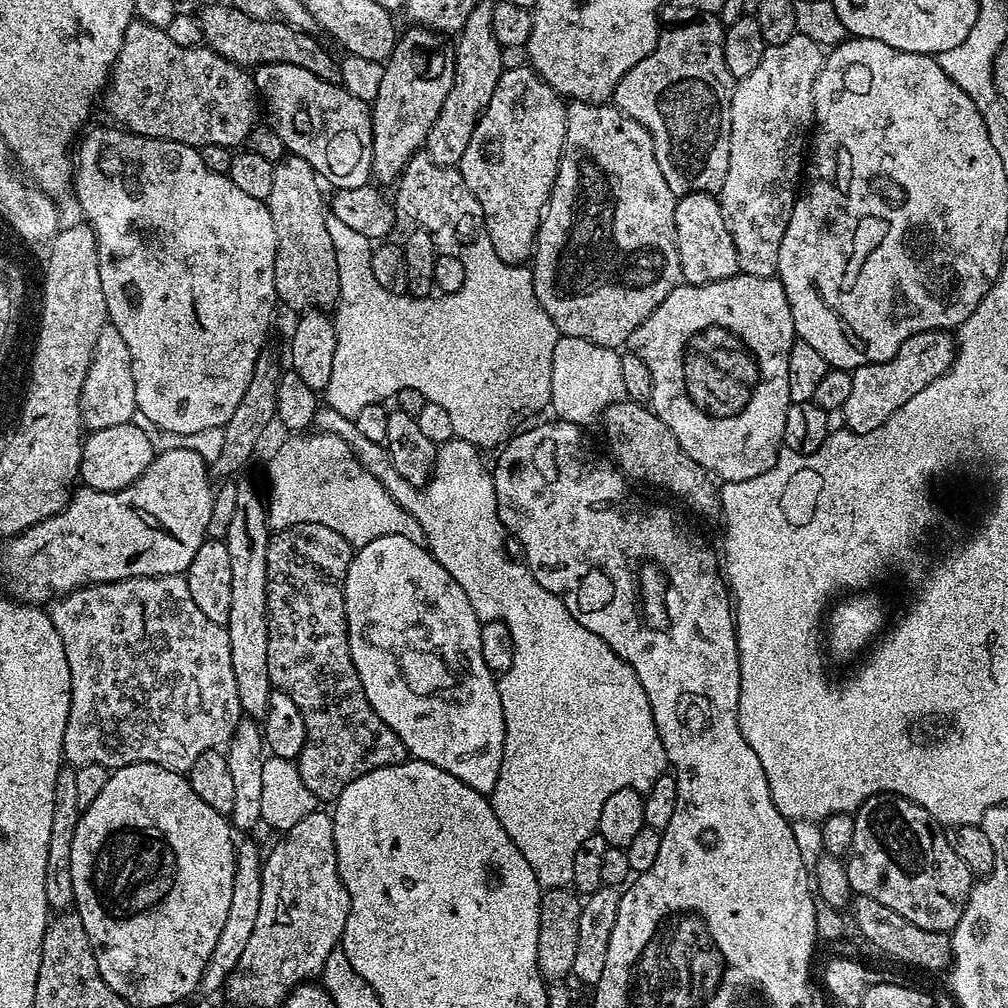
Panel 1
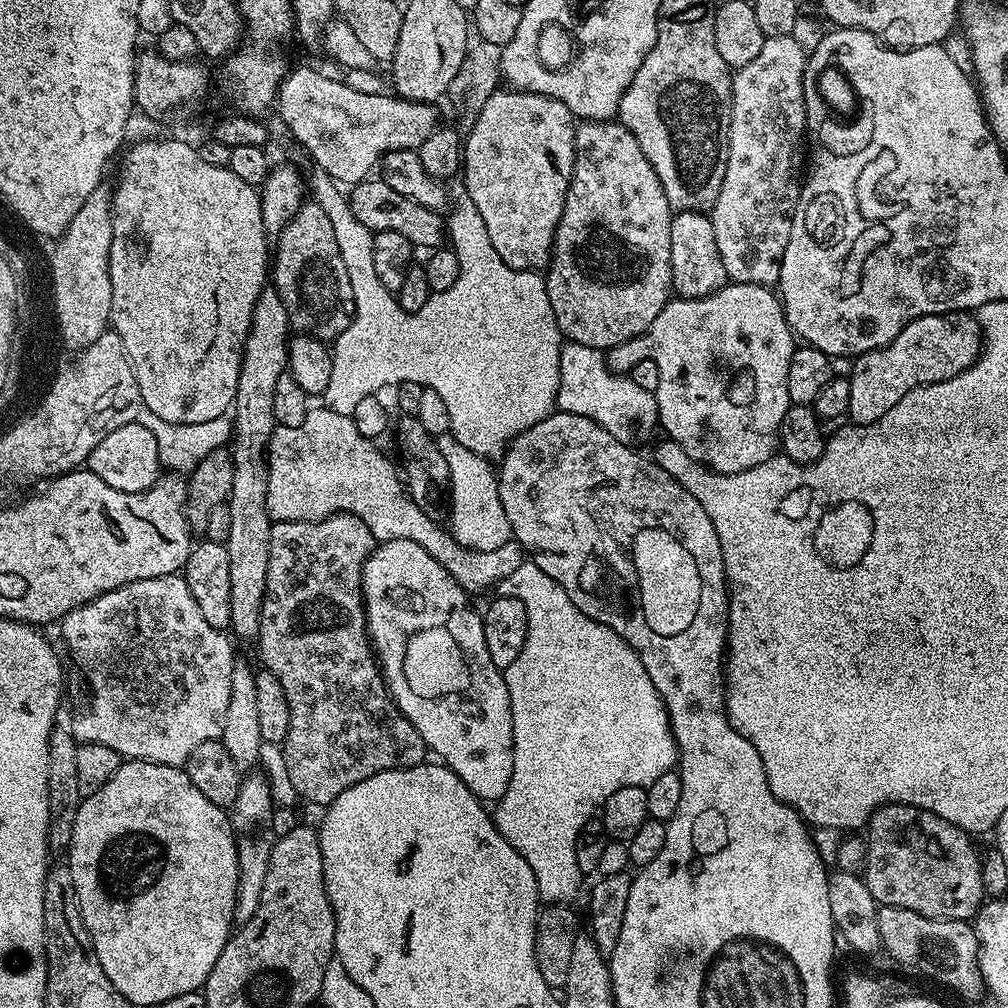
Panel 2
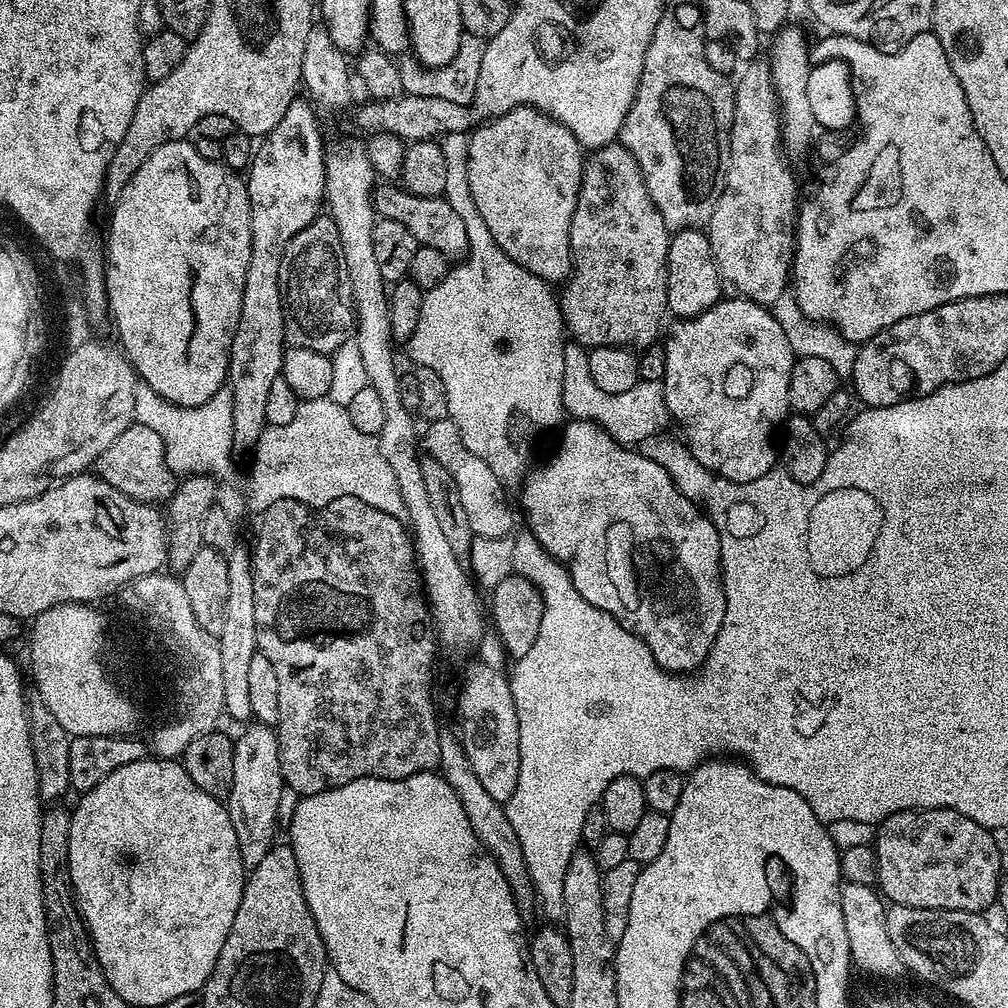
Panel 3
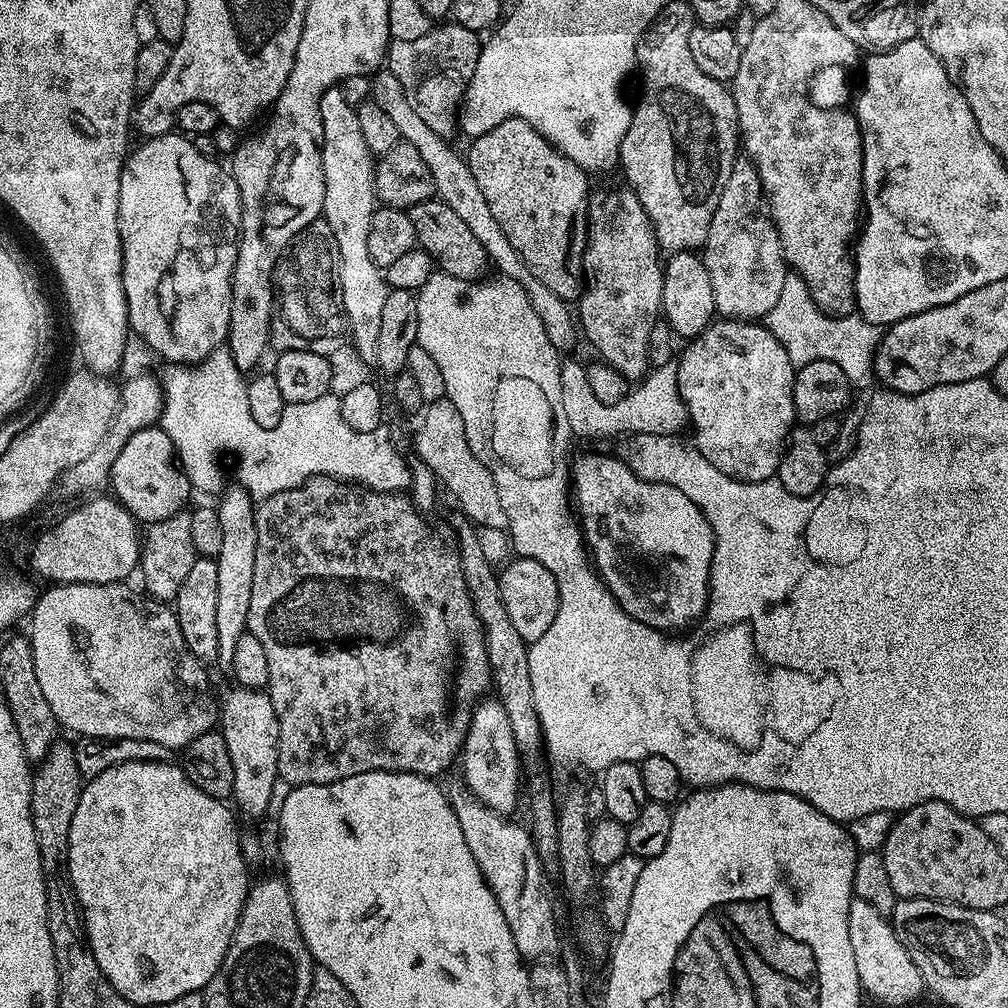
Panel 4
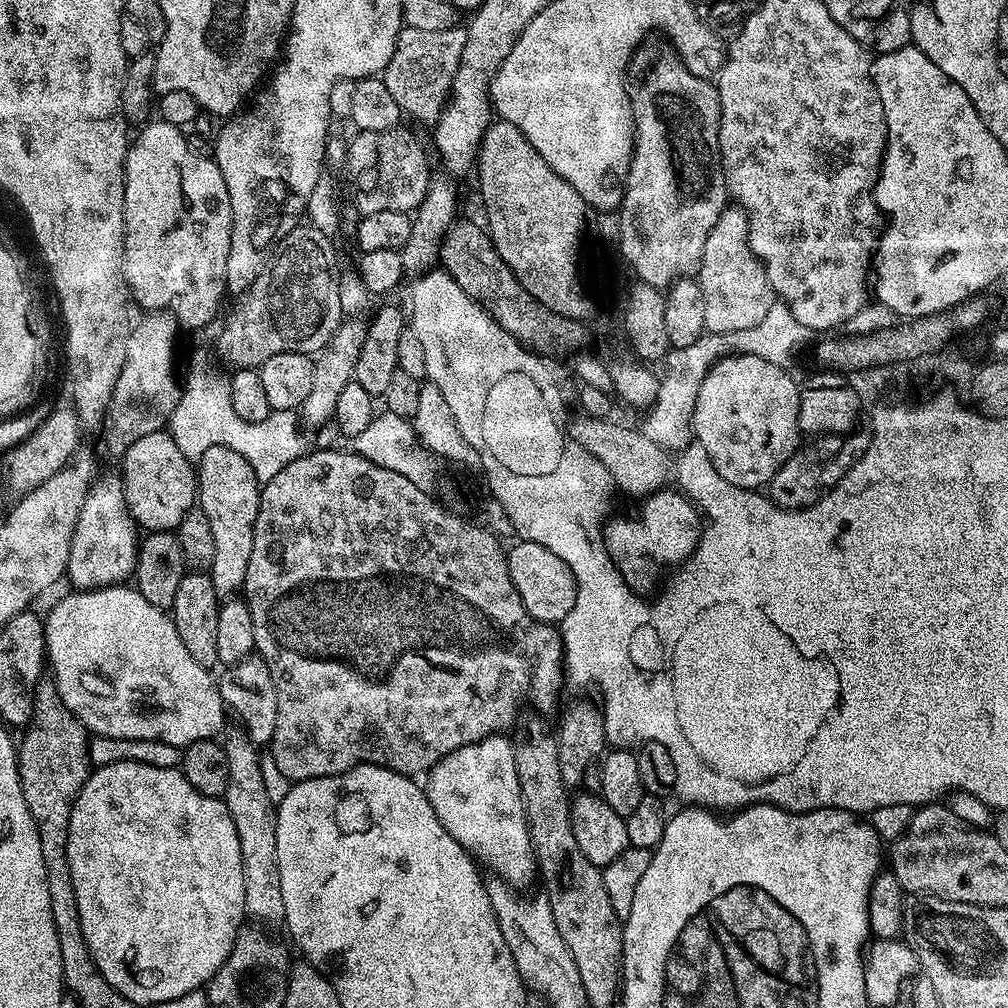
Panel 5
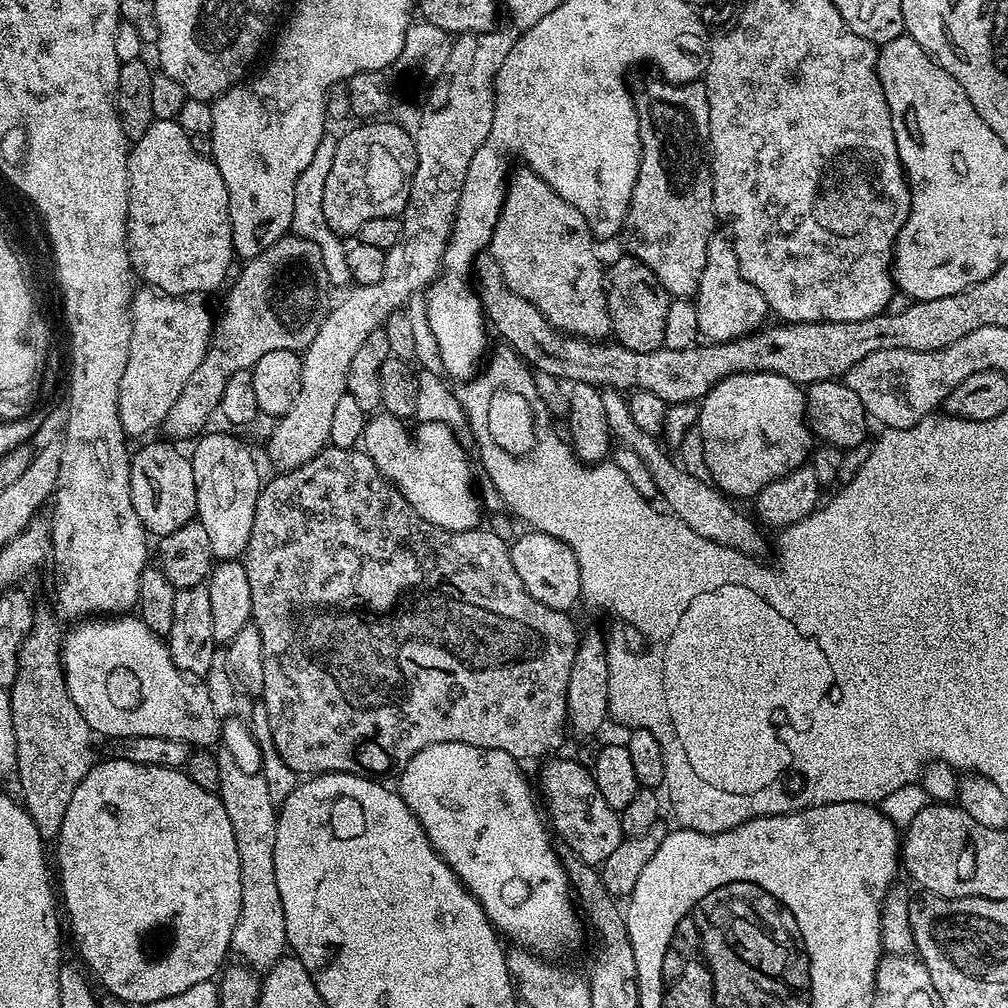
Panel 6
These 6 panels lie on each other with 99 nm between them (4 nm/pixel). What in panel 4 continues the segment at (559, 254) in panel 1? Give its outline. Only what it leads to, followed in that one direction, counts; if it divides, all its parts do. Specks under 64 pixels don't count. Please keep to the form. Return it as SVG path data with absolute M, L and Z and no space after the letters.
M631 187L612 188L609 192L600 192L591 197L588 202L588 245L584 251L584 271L586 273L586 287L578 301L580 307L580 316L578 312L578 328L582 333L583 339L588 339L592 343L592 348L597 352L599 359L603 363L609 364L614 370L618 370L618 374L624 376L625 381L639 382L648 375L650 365L648 362L648 347L650 346L650 330L657 324L662 316L662 282L664 281L664 269L661 259L662 253L659 244L656 242L656 235L652 229L650 218L646 214L646 210L642 206L642 202L638 202L636 193Z

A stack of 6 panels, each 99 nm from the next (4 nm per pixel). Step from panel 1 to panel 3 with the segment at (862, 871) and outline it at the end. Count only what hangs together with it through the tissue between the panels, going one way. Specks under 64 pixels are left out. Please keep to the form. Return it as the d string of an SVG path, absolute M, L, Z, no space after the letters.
M921 808L890 814L875 829L874 847L878 858L878 891L885 901L902 906L929 908L930 910L958 910L983 913L996 902L1000 885L1000 848L989 829L974 818L958 814L949 808Z

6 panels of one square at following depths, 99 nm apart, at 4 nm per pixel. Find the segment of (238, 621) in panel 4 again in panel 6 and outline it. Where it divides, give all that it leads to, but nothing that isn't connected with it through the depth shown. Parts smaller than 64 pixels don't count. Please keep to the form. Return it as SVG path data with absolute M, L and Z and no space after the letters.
M211 432L201 435L195 441L196 449L190 452L196 487L195 519L206 526L206 534L210 534L213 557L235 560L243 557L250 542L262 479L251 450L238 437Z

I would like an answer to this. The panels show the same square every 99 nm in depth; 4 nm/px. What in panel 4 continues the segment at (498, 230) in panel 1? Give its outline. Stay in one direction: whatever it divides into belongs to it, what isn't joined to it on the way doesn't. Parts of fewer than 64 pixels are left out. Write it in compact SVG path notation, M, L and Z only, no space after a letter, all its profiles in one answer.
M510 118L481 132L484 133L466 151L466 159L495 221L539 282L548 286L562 300L579 301L586 287L584 251L588 245L589 173L564 156L542 134L538 134L530 122Z

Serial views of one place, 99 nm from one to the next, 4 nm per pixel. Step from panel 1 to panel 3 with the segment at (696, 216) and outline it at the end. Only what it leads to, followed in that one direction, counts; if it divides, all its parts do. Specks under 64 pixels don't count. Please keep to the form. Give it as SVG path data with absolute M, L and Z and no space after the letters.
M684 228L668 241L668 312L673 317L688 320L710 310L722 299L720 275L707 231Z

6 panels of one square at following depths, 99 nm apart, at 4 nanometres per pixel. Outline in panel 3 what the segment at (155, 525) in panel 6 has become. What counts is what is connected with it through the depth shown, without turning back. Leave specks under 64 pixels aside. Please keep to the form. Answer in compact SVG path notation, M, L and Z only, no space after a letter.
M135 422L126 430L122 430L122 434L118 434L118 438L110 442L110 446L106 446L98 461L98 475L107 484L114 486L114 490L140 500L143 504L157 506L169 501L178 485L177 473L170 470L164 457L162 438L158 438L156 431L150 430L150 426Z

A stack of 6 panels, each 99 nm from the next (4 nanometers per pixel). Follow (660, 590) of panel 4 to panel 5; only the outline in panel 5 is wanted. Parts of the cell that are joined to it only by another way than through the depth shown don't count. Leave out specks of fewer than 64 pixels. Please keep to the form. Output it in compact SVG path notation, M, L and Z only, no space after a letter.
M656 492L641 506L637 516L620 516L609 524L607 521L602 535L608 557L620 571L626 586L637 594L655 593L661 583L660 575L667 568L672 570L683 564L698 546L702 535L702 516L697 505L683 492Z

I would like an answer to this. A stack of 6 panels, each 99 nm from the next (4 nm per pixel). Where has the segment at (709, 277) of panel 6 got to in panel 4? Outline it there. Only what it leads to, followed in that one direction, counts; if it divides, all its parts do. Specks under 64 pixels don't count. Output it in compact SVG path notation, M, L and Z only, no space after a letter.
M737 158L732 164L730 178L726 178L722 198L718 198L718 206L714 210L714 218L710 222L708 237L702 249L702 259L706 270L710 273L710 286L714 286L717 317L756 322L767 317L774 302L778 302L782 282L786 282L790 269L780 245L780 235L772 222L771 215L766 211L765 204L764 187L758 178L758 170L751 160Z

